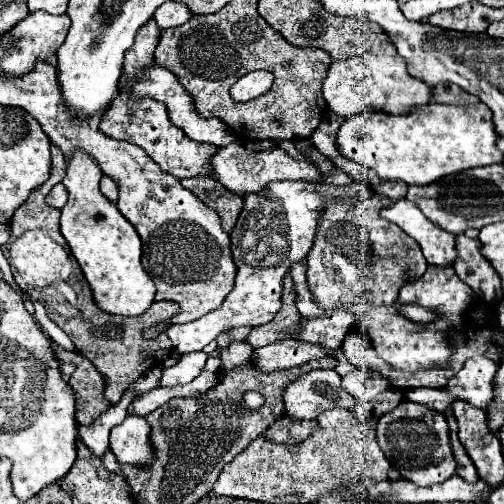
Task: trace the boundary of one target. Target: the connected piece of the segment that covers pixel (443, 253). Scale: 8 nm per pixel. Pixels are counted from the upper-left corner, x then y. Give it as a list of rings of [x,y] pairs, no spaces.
[[[406,198],[392,200],[390,204],[382,206],[380,216],[408,232],[408,236],[420,244],[428,264],[450,266],[456,260],[456,234],[446,234],[446,230],[432,226],[420,208]]]

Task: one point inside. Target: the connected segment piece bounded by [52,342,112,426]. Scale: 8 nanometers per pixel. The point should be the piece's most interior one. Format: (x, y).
(89, 384)

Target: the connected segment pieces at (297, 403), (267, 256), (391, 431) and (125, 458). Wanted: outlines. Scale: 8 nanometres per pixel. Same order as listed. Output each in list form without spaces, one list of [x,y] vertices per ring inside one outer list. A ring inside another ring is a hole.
[[[312,370],[294,380],[284,392],[286,416],[316,418],[330,408],[354,410],[356,398],[342,390],[342,378],[334,370]]]
[[[274,182],[260,194],[244,196],[244,208],[230,234],[232,238],[232,258],[238,268],[234,290],[226,296],[224,306],[188,324],[172,324],[168,328],[168,338],[178,354],[202,350],[220,332],[236,326],[260,326],[274,318],[280,310],[282,278],[290,270],[292,262],[304,260],[312,248],[320,218],[328,204],[332,202],[358,202],[372,192],[370,184],[348,184],[330,186],[318,184],[320,190],[308,182]]]
[[[402,400],[392,412],[382,414],[376,426],[376,440],[390,466],[406,480],[418,486],[430,486],[448,480],[456,472],[456,460],[450,446],[450,426],[444,412],[426,404]]]
[[[127,415],[124,422],[110,432],[110,450],[122,464],[150,464],[154,450],[148,442],[150,426],[144,417]]]

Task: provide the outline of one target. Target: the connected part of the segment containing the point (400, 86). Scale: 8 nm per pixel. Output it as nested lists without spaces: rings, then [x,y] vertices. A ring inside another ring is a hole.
[[[364,54],[364,56],[348,58],[344,62],[342,60],[332,62],[322,86],[322,94],[330,112],[342,118],[360,114],[366,106],[378,108],[388,114],[406,114],[408,108],[424,106],[434,100],[432,88],[420,78],[412,78],[398,54],[396,56]]]

